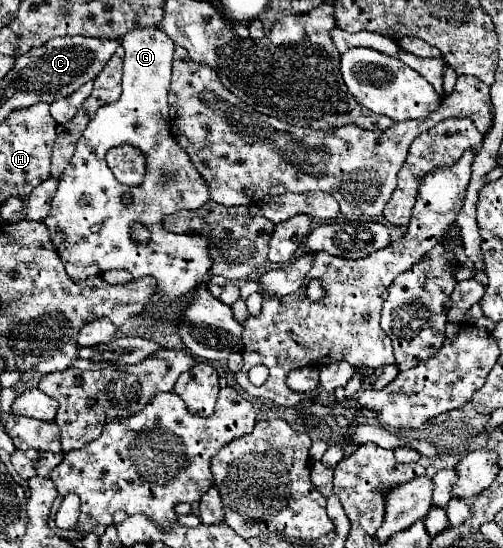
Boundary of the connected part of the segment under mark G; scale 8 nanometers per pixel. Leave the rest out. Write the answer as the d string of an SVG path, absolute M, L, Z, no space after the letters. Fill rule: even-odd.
M141 27L137 31L129 31L121 39L121 47L125 49L125 59L123 59L123 93L119 101L109 103L99 107L95 117L89 121L87 129L83 131L77 149L71 157L69 167L59 175L59 185L57 193L51 199L51 211L43 219L51 243L59 257L65 263L73 265L97 265L101 271L109 269L125 269L133 277L155 277L157 279L157 303L145 309L143 315L133 317L131 323L135 327L141 327L145 323L157 325L157 319L153 317L157 311L167 309L171 301L175 301L181 295L187 295L195 289L195 285L203 279L203 275L209 273L211 269L211 255L207 251L209 247L209 237L203 233L171 233L163 229L161 221L167 213L175 213L177 209L197 209L203 207L209 201L209 187L203 183L203 177L195 171L195 165L191 163L189 155L177 145L177 141L169 133L169 105L167 105L167 91L171 83L171 61L173 61L173 43L171 39L157 27ZM123 143L129 143L131 147L137 147L145 155L147 163L147 173L141 185L137 187L127 187L119 181L115 181L111 169L105 163L105 153L107 147L119 147ZM123 193L133 195L131 205L121 205L119 197ZM139 221L151 231L151 241L147 245L137 245L129 239L129 227ZM95 223L101 223L99 233L91 233L91 227Z

